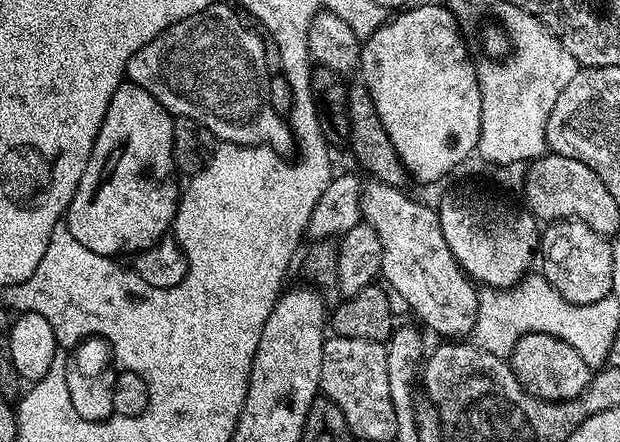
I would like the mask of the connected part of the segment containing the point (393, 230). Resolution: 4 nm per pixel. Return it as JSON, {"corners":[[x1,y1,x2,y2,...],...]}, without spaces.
{"corners":[[377,181,369,183,360,196,360,214,363,222,378,233,378,241,382,241,380,275,385,279,383,282,400,294,401,301,430,330,444,335,440,337,471,336,480,297,473,280,465,275,450,253,446,237,442,237,439,214,411,199,407,190]]}

